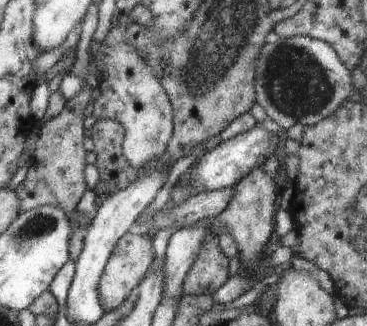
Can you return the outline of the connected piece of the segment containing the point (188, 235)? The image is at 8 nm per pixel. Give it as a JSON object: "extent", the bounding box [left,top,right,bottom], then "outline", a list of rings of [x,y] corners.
{"extent":[163,222,210,303],"outline":[[[197,222],[197,225],[189,225],[175,231],[167,242],[165,257],[163,260],[163,299],[171,299],[175,303],[180,302],[184,295],[182,285],[197,259],[201,249],[201,241],[210,233],[209,223]]]}

